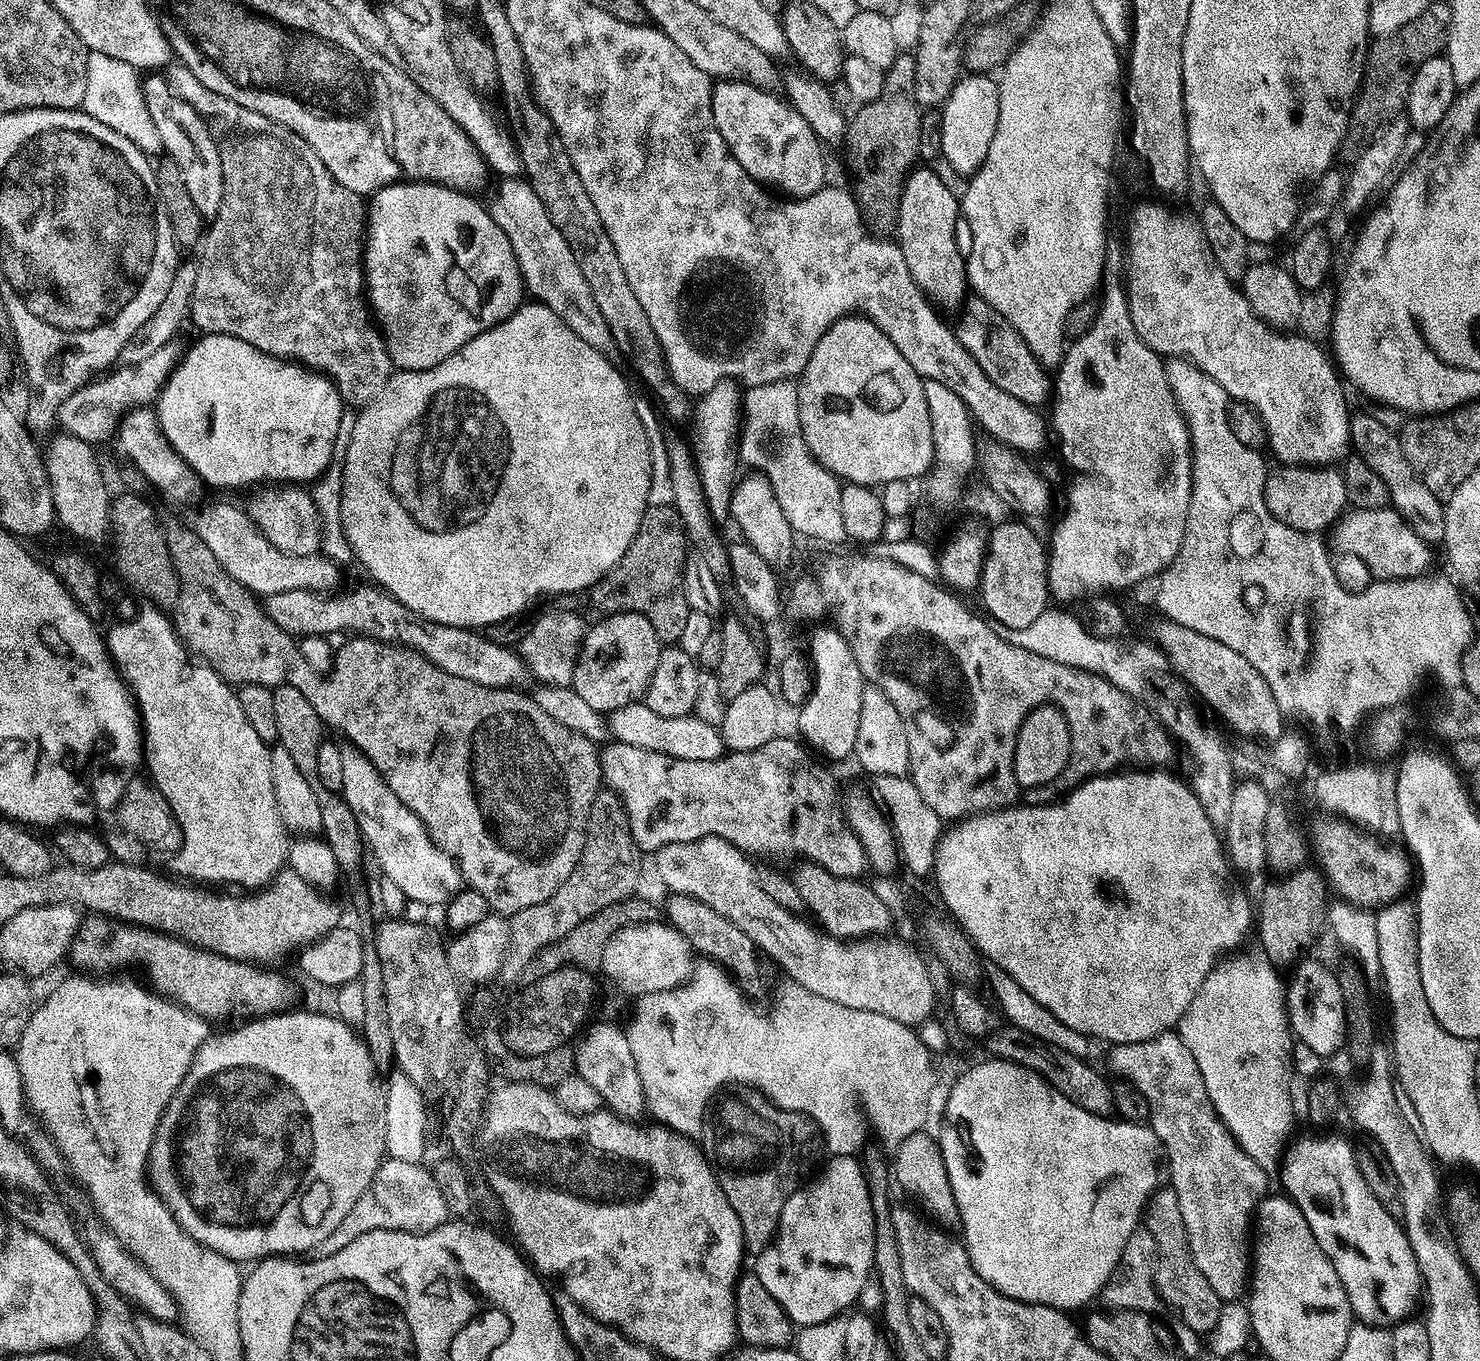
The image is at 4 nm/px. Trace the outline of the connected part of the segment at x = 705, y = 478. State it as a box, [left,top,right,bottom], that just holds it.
[694,380,742,521]

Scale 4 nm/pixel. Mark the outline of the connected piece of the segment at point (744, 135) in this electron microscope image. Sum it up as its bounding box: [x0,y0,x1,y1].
[712,80,825,198]

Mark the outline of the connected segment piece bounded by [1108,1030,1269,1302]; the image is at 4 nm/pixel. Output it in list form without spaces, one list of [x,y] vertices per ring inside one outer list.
[[[1175,1031],[1163,1032],[1146,1042],[1114,1044],[1110,1051],[1108,1064],[1120,1075],[1117,1077],[1133,1084],[1148,1100],[1150,1126],[1156,1131],[1163,1151],[1164,1148],[1168,1151],[1168,1164],[1172,1167],[1170,1186],[1178,1194],[1188,1245],[1198,1270],[1202,1270],[1206,1282],[1210,1282],[1214,1294],[1218,1294],[1222,1302],[1239,1301],[1250,1288],[1250,1225],[1256,1207],[1269,1191],[1265,1165],[1253,1156],[1247,1156],[1221,1122],[1194,1054]]]

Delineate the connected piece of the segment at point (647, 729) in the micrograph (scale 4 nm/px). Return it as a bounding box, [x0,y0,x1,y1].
[607,702,726,760]

